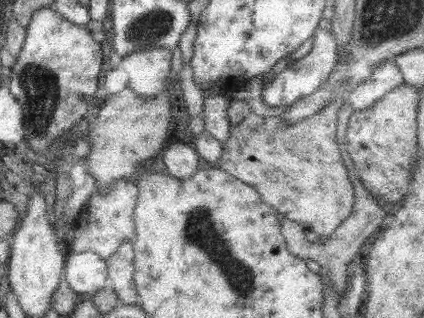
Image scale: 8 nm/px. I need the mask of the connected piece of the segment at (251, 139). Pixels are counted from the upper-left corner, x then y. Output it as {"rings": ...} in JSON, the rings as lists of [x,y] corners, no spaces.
{"rings":[[[343,81],[335,88],[331,101],[316,115],[295,124],[285,124],[282,116],[262,117],[250,112],[238,125],[231,126],[228,139],[221,143],[223,148],[217,161],[217,167],[225,173],[257,189],[262,201],[269,207],[273,206],[277,214],[297,222],[307,234],[318,235],[318,243],[334,235],[336,228],[350,216],[354,206],[354,187],[348,181],[348,171],[342,163],[343,159],[336,142],[337,113],[348,96]]]}

